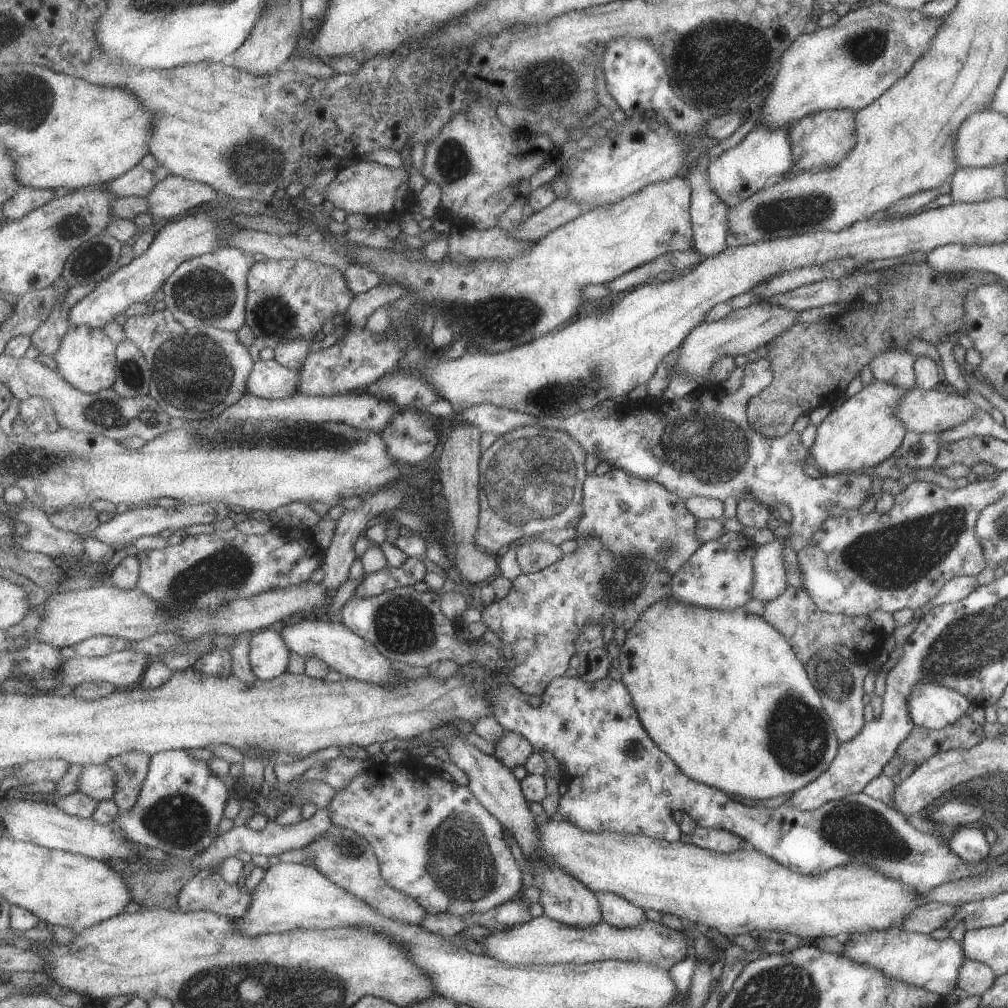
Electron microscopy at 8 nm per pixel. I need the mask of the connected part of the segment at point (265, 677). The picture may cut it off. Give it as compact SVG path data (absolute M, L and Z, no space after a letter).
M276 630L260 631L252 640L251 664L262 681L270 681L287 674L292 650L287 640Z

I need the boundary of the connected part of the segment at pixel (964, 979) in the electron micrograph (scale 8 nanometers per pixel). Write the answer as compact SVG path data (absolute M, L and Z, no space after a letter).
M967 958L960 968L957 985L972 997L982 997L992 988L996 978L990 966Z

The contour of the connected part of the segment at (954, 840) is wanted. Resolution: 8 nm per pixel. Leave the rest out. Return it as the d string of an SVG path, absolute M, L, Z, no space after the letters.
M979 825L959 827L948 840L950 849L965 862L980 863L988 857L991 845Z

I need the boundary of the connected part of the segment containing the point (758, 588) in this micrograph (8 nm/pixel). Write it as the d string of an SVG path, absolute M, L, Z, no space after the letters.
M780 539L758 546L753 559L753 599L766 604L788 589L783 556L785 546L786 541Z

